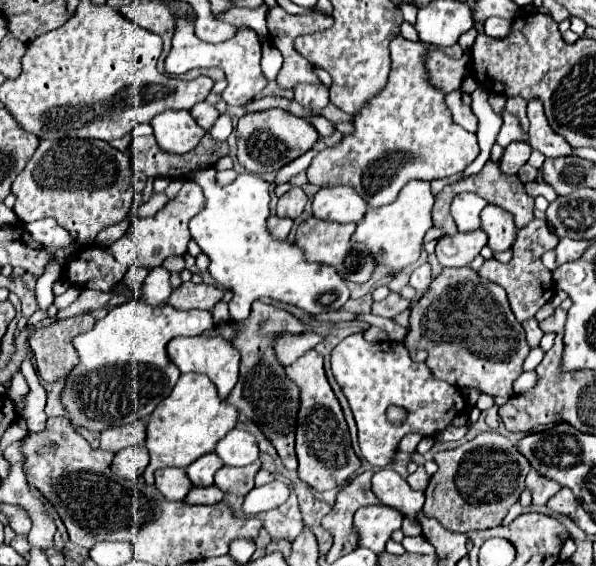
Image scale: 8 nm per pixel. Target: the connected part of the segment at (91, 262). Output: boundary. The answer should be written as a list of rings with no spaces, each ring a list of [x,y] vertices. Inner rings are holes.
[[[185,182],[179,194],[173,200],[167,200],[167,204],[153,216],[147,218],[137,218],[129,230],[119,238],[115,244],[101,248],[101,246],[87,246],[83,248],[75,260],[65,270],[65,276],[71,284],[79,288],[91,288],[99,292],[113,292],[115,286],[123,280],[129,268],[133,266],[145,266],[145,268],[155,268],[161,266],[165,258],[179,254],[183,256],[187,252],[187,244],[191,240],[189,236],[189,220],[201,212],[203,208],[203,192],[199,184]]]

